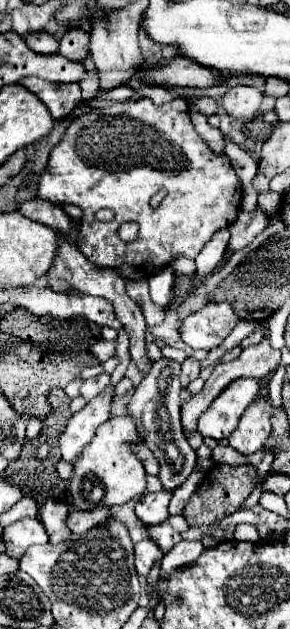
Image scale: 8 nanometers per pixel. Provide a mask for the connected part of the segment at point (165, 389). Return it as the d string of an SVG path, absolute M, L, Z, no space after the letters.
M161 359L157 363L153 363L149 375L145 375L145 379L139 383L139 387L135 389L135 393L129 401L129 415L133 415L133 419L137 423L137 429L145 437L145 445L157 455L157 459L161 463L159 479L163 483L165 491L179 489L187 481L187 477L191 475L191 471L195 467L195 461L197 461L195 451L191 449L191 445L187 443L187 439L181 431L179 373L181 373L181 365L175 363L175 361Z

